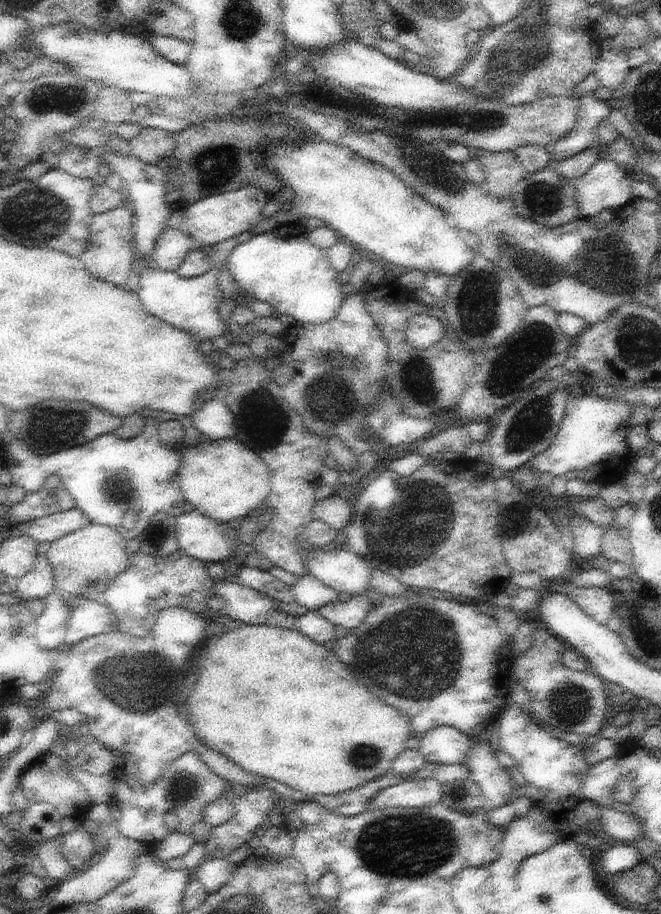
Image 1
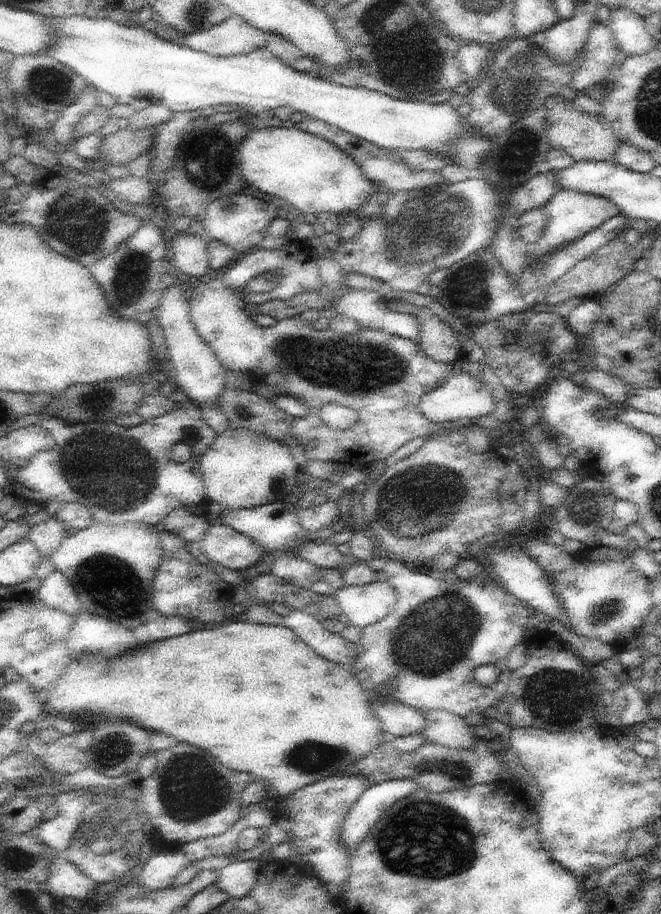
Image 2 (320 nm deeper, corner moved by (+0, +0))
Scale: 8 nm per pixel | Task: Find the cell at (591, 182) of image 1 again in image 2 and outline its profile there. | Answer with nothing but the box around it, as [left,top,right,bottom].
[527,189,619,271]

